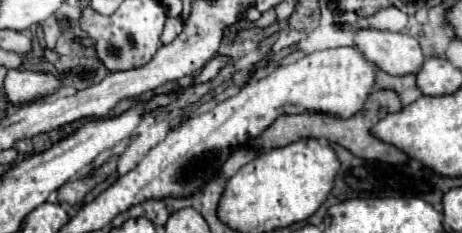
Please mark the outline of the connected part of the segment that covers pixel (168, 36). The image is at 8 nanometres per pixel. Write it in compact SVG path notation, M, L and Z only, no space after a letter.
M168 18L162 30L162 36L160 36L162 44L170 44L180 34L180 28L182 28L182 22L178 18Z

